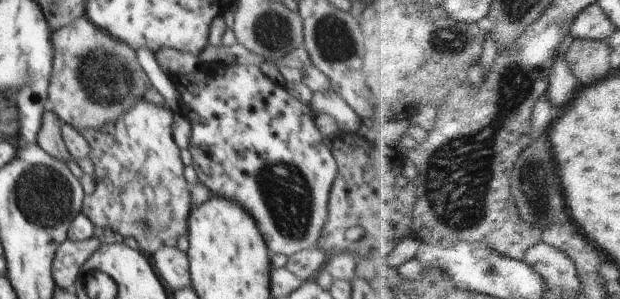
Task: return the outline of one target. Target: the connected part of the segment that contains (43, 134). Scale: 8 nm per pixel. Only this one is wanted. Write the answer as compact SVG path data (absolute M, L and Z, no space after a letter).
M47 107L42 114L42 126L40 126L40 134L37 135L37 144L47 154L65 163L71 156L62 140L61 124L56 114Z

